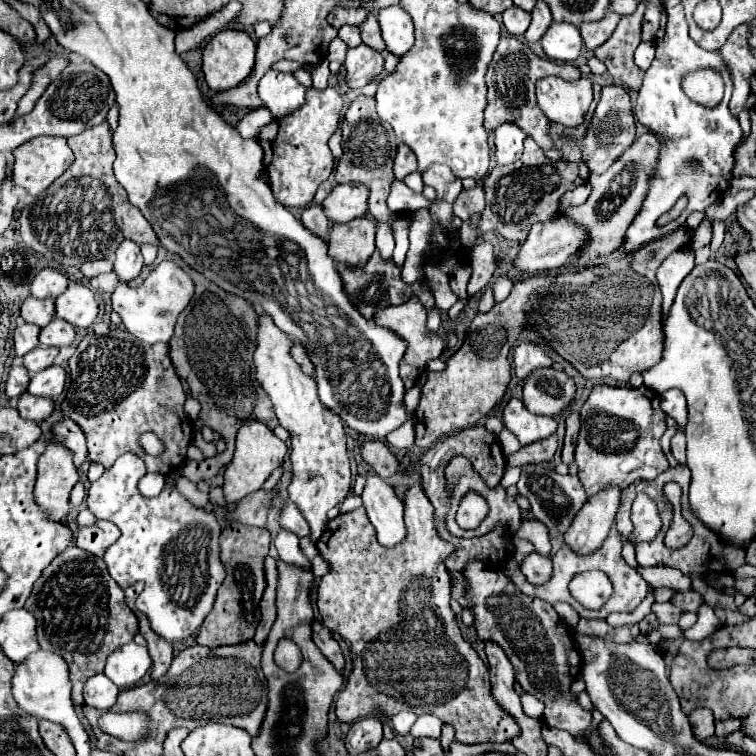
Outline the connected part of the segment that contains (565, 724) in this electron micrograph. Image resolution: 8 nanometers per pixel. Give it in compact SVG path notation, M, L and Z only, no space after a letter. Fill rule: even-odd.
M477 558L467 562L467 566L463 568L463 576L465 600L473 610L479 640L499 642L515 668L515 680L519 682L519 686L545 704L547 726L567 730L573 736L583 732L591 724L591 714L585 712L569 694L569 686L579 674L579 654L575 652L575 648L573 652L569 652L569 630L557 616L553 606L545 600L521 594L499 568L489 568ZM569 658L573 658L571 668Z

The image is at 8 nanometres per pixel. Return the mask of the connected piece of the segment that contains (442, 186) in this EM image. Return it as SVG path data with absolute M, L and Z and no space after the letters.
M443 164L429 166L425 172L421 172L421 176L427 186L433 186L437 190L439 200L453 202L457 198L457 194L463 190L461 180Z

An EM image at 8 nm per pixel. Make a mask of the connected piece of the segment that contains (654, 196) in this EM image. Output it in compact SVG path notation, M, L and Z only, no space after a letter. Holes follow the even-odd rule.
M683 4L663 10L661 28L657 32L655 48L657 48L657 54L655 54L651 68L645 72L643 86L639 90L639 98L637 98L637 106L635 106L635 116L641 126L645 126L655 136L659 136L661 150L657 156L655 170L651 172L651 178L649 178L649 190L643 198L643 206L639 208L639 214L635 214L635 220L631 222L631 226L627 228L625 242L623 242L623 256L625 258L633 258L635 250L639 250L639 246L645 246L645 242L653 242L653 240L681 228L691 212L695 212L695 210L705 212L711 204L715 204L729 186L729 180L731 180L729 172L733 168L733 152L735 152L735 146L741 144L739 122L727 110L731 90L733 90L729 66L727 66L727 62L723 62L719 52L707 52L691 40L689 30L687 30ZM705 64L721 70L721 76L725 80L725 96L715 108L707 108L707 106L701 106L701 104L689 100L681 90L683 74L687 74L695 68L701 68ZM691 160L697 160L701 166L691 168L689 166ZM681 194L691 196L691 202L687 204L681 218L673 220L667 226L657 228L655 220L663 212L669 212Z

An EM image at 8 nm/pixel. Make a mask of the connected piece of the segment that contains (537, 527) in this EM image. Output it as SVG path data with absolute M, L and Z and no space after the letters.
M539 520L521 522L521 528L519 528L517 536L523 538L523 540L529 540L541 556L545 556L545 558L551 556L551 544L549 544L547 526L543 526Z

